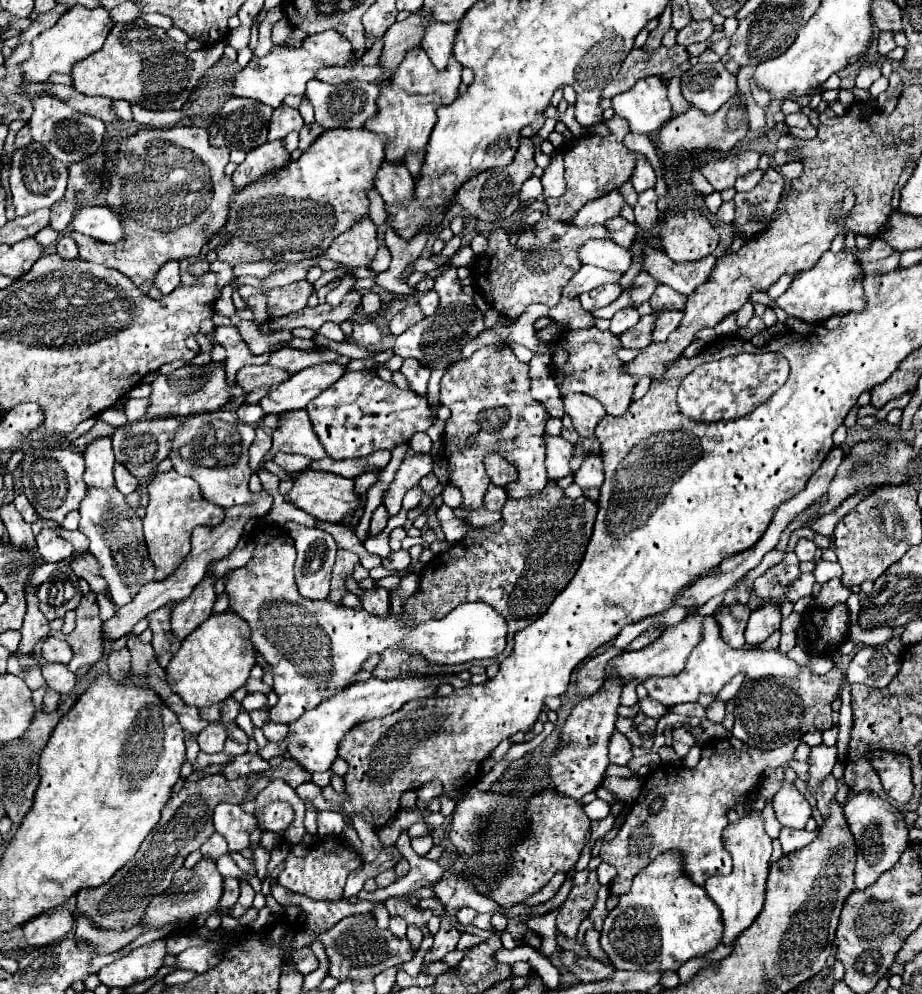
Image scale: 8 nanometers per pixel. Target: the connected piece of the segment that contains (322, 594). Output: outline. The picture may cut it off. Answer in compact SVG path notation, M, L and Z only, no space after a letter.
M287 522L287 532L295 540L295 548L297 548L295 582L297 582L299 594L309 598L309 600L325 600L329 596L331 570L333 570L335 554L337 554L335 540L319 528L307 528L307 526L301 526L301 524L295 524L295 522Z

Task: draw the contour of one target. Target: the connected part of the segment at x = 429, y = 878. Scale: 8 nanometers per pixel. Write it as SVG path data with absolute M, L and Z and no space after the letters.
M404 830L401 833L395 846L411 866L409 874L399 878L399 880L395 880L387 888L377 889L372 893L361 890L357 895L359 901L385 902L391 896L407 896L407 894L419 890L419 888L429 888L429 884L435 884L435 882L439 882L443 878L443 874L445 874L443 866L439 866L437 862L431 862L431 860L421 858L419 854L415 854L411 847L408 830Z

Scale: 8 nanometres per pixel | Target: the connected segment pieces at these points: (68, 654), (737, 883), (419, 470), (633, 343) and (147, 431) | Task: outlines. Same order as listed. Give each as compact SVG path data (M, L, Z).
M47 636L41 644L41 658L47 662L69 664L69 660L73 658L73 650L65 640L55 638L55 636Z
M741 816L737 824L729 824L723 832L723 844L733 858L733 872L729 876L713 876L705 882L705 890L711 900L719 906L723 914L723 944L731 946L733 940L747 930L753 920L763 910L765 902L765 882L769 872L769 856L771 856L771 838L765 834L763 816Z
M407 448L405 458L395 474L395 480L389 484L389 490L383 498L383 504L391 516L399 514L399 502L403 500L405 492L417 486L419 480L431 472L431 468L433 468L433 460L429 454L415 454L411 452L411 448Z
M647 314L647 316L641 316L641 320L629 328L629 332L623 332L619 336L621 340L621 346L623 348L631 348L631 350L643 350L645 346L651 344L651 332L653 332L653 314Z
M157 416L157 418L143 418L143 420L135 420L133 424L125 424L121 428L115 430L115 434L111 436L113 440L113 452L117 462L121 462L129 472L133 472L133 476L137 476L137 480L143 484L145 480L149 480L147 476L153 472L153 468L165 460L169 456L169 448L171 448L171 440L175 436L177 426L173 424L181 424L181 420L173 418L173 416Z

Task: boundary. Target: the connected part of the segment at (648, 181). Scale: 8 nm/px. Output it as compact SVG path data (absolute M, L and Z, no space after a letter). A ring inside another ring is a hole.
M631 152L633 158L635 158L635 172L631 174L631 184L637 192L643 192L645 188L655 188L655 172L649 164L649 160L643 156L643 154L637 154L637 152Z

